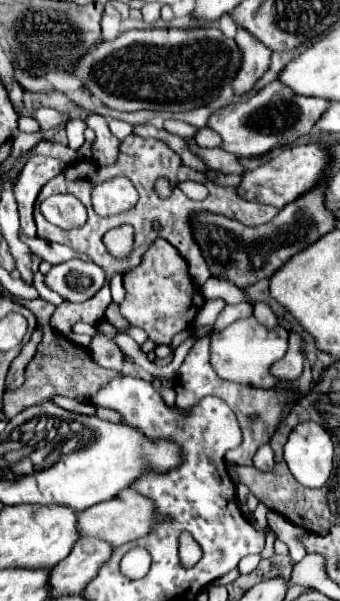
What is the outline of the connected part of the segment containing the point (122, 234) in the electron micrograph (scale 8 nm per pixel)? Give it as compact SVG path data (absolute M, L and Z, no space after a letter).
M123 225L110 230L103 237L108 252L116 258L124 258L130 254L134 244L134 230L130 225Z

